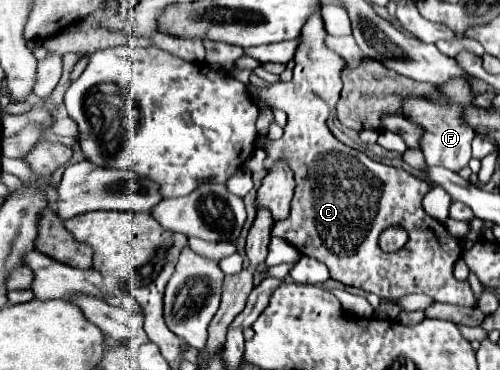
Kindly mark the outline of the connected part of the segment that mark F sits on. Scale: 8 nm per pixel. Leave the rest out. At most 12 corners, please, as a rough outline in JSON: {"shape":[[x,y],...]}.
{"shape":[[463,78],[437,98],[405,98],[401,114],[423,128],[429,166],[461,170],[475,130],[463,114],[473,92]]}

